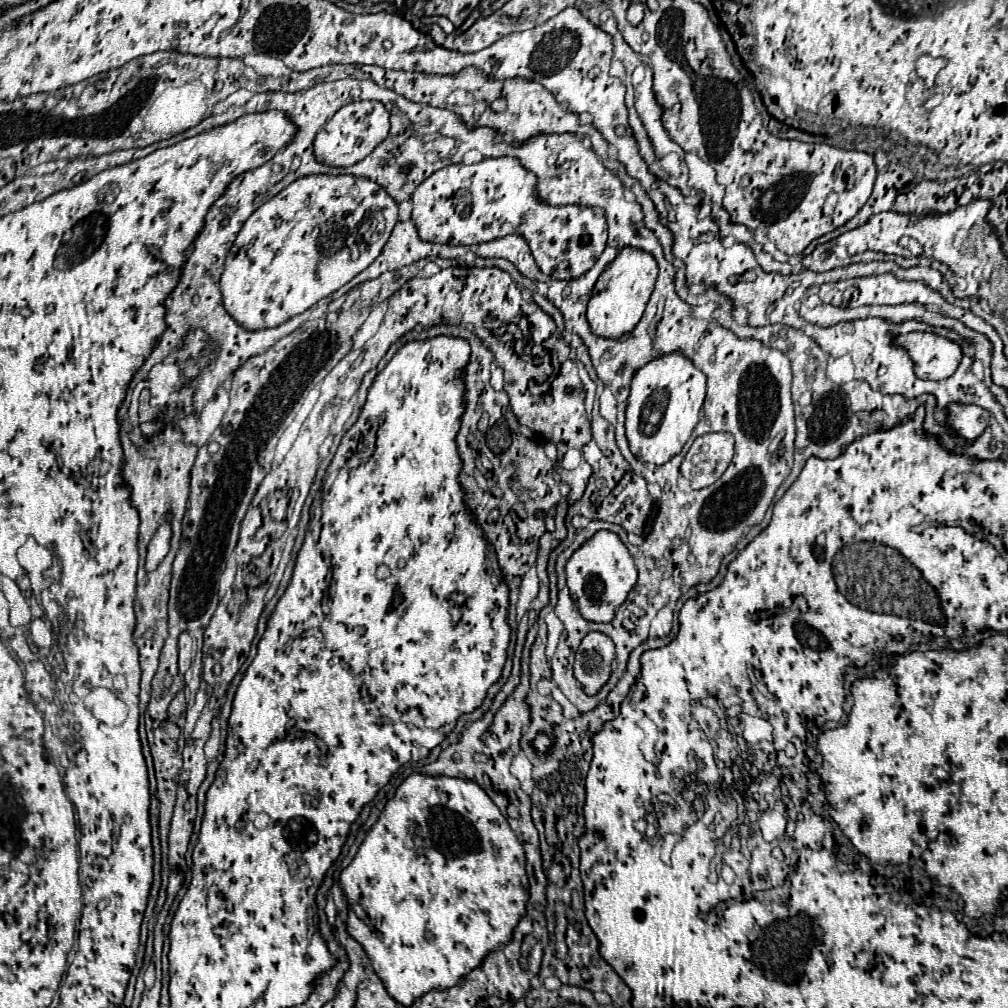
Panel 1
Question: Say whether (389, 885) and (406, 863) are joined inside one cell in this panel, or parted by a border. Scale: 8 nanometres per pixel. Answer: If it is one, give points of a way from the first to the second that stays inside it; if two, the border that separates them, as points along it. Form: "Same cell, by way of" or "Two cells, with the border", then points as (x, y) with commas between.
Same cell, by way of (391, 872)

